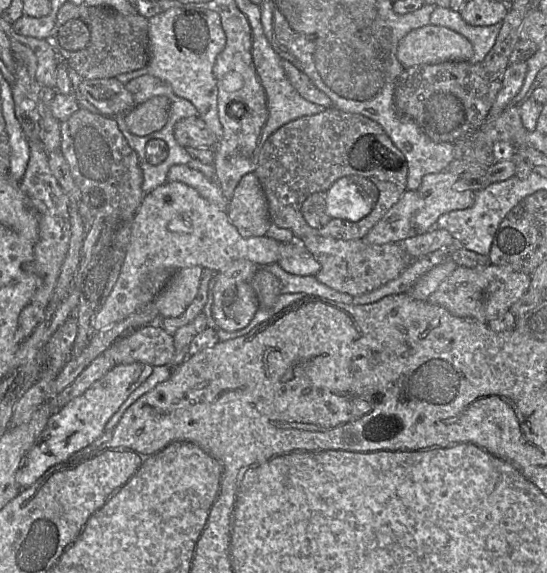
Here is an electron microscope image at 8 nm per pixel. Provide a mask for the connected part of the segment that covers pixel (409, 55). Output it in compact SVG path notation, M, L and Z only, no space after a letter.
M428 24L406 34L397 47L397 59L404 68L446 61L469 61L473 45L448 28Z

